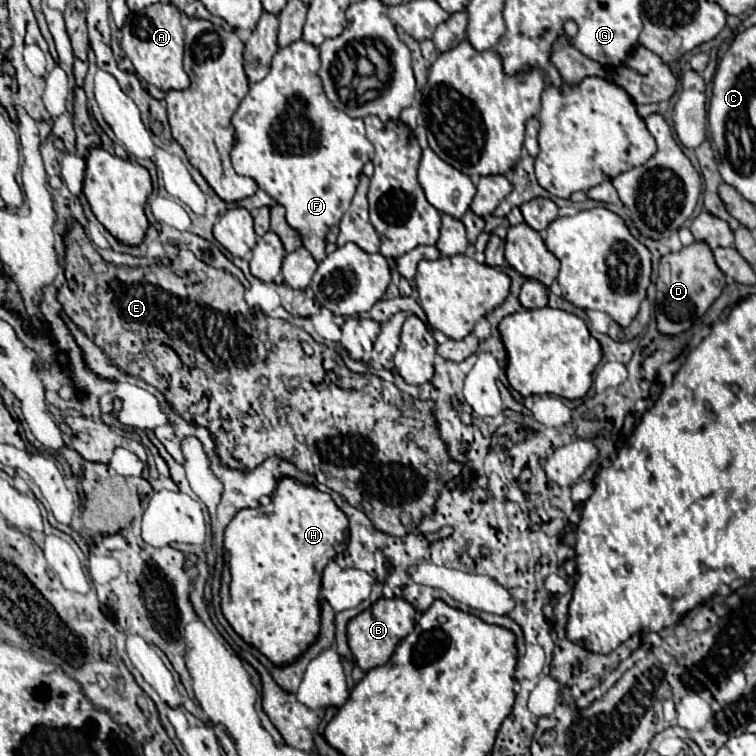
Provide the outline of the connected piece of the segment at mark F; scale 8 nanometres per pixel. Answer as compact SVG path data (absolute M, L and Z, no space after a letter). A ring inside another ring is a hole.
M297 40L297 42L293 42L293 46L279 48L277 54L273 56L269 74L267 74L261 82L251 84L249 94L241 100L237 112L233 114L233 124L235 124L235 130L237 130L237 144L235 144L233 152L231 152L231 162L233 162L235 172L237 172L237 174L243 174L243 176L251 176L251 178L259 184L261 190L265 190L271 198L275 198L279 204L285 206L289 226L301 232L303 246L313 254L313 258L315 258L317 262L321 262L321 260L325 258L325 234L327 234L327 230L329 230L333 224L339 224L341 216L345 214L345 210L347 210L349 204L351 204L351 198L353 198L355 188L357 188L357 182L359 182L359 174L361 174L365 162L369 162L369 160L373 158L373 144L371 144L371 142L367 140L367 136L365 136L363 120L361 120L361 118L349 118L343 110L337 110L337 108L327 100L327 96L325 96L325 92L323 92L323 86L321 86L321 78L319 78L319 74L317 74L319 66L321 66L319 48L315 48L313 44L309 44L309 42L305 42L305 40ZM251 112L255 112L257 116L255 116L255 122L253 122L253 124L247 124L247 122L245 122L245 116L249 116Z

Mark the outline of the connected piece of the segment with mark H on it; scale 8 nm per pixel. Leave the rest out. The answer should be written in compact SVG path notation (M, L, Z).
M279 478L277 480L277 490L271 496L271 502L267 506L257 506L257 508L243 508L241 512L235 514L235 518L229 522L229 526L225 528L225 548L229 550L229 570L231 570L231 584L229 584L229 594L227 600L221 602L221 610L225 614L225 618L229 620L229 624L233 626L233 630L249 644L253 644L255 648L259 648L273 664L283 666L285 662L293 662L301 656L301 652L317 640L317 630L319 630L319 588L321 588L321 574L323 568L327 566L329 560L333 560L339 552L343 552L347 548L347 538L349 538L349 518L347 514L333 502L333 498L321 490L317 490L313 484L303 484L295 478Z

